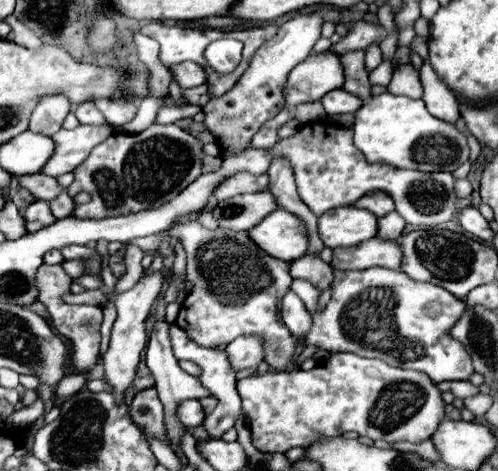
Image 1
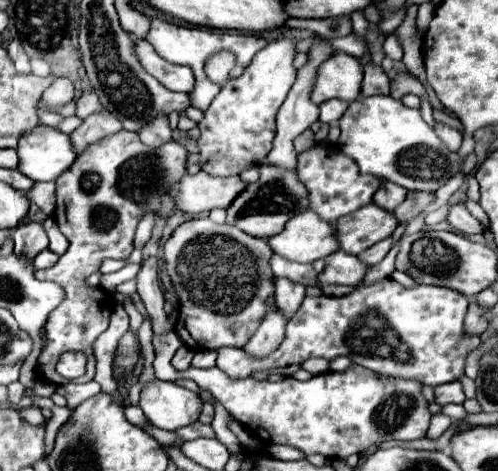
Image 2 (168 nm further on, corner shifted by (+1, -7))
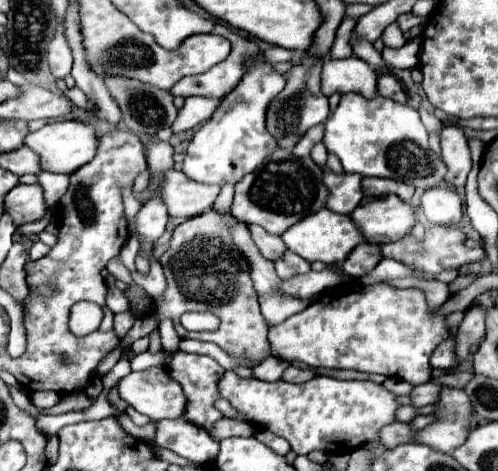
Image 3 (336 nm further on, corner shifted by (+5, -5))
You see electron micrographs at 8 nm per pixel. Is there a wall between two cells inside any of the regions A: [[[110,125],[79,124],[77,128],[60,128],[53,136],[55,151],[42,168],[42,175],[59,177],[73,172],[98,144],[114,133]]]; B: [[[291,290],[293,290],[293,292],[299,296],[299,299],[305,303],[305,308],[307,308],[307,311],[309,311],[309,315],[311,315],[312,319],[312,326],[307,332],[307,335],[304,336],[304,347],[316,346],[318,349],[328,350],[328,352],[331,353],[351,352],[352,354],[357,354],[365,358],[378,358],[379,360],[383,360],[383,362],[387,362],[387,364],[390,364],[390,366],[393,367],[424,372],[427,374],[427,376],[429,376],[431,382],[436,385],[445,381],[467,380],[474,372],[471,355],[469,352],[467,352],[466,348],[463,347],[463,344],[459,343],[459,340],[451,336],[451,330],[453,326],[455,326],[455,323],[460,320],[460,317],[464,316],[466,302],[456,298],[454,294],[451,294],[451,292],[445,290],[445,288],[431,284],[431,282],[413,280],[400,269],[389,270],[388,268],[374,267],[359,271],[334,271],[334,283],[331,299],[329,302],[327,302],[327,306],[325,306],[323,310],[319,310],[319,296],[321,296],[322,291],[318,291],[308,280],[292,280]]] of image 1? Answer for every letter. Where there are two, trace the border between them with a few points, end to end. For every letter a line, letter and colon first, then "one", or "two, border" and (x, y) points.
A: one
B: one

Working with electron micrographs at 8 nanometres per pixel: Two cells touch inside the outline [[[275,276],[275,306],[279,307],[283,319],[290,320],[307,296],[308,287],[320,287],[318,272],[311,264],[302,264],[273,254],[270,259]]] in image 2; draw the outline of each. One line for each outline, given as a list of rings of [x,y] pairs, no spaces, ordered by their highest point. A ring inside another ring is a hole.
[[[273,254],[270,259],[271,269],[275,278],[289,278],[304,287],[320,287],[318,281],[318,272],[311,264],[302,264],[288,259],[280,258],[280,255]]]
[[[275,278],[275,306],[279,307],[283,319],[290,320],[301,307],[307,296],[306,287],[294,282],[289,278]]]

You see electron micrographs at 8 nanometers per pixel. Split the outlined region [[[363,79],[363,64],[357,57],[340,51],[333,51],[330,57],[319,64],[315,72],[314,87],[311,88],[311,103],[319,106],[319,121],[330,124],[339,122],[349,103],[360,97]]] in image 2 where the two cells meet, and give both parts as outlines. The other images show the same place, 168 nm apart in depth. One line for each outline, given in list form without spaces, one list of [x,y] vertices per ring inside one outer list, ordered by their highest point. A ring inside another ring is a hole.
[[[333,51],[315,72],[311,103],[320,106],[334,98],[352,103],[360,97],[362,79],[363,64],[357,57]]]
[[[337,98],[322,103],[319,106],[319,121],[325,124],[339,122],[342,114],[348,109],[348,105],[349,104],[346,101]]]

